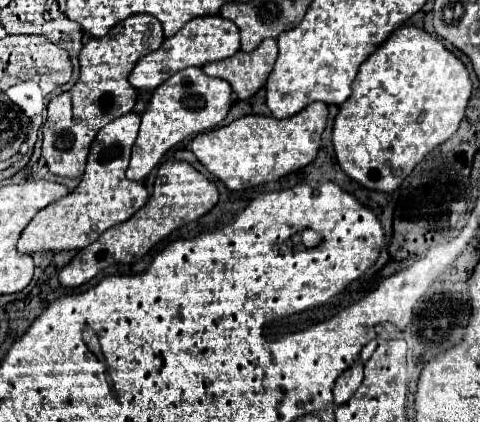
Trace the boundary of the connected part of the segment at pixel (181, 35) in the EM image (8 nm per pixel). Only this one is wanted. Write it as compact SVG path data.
M202 16L202 18L186 22L186 26L176 36L166 38L160 50L144 56L134 66L134 70L130 74L130 84L136 90L152 92L160 84L164 84L170 76L174 76L176 72L180 72L184 68L190 68L190 66L202 68L208 62L230 58L238 50L240 50L240 34L238 34L238 28L234 22L224 20L222 16Z

